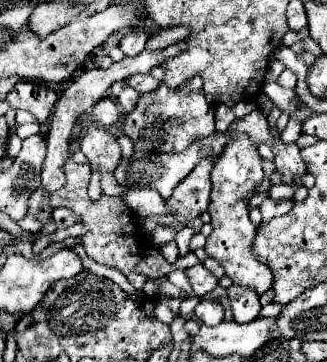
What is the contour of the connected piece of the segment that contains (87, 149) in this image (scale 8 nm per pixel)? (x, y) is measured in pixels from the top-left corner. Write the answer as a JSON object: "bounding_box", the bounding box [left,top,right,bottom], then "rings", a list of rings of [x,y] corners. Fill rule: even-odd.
{"bounding_box":[81,128,127,196],"rings":[[[91,128],[81,140],[81,152],[91,164],[97,166],[101,176],[101,190],[105,196],[123,196],[127,192],[127,188],[119,186],[113,176],[121,160],[121,146],[111,132],[103,128]]]}

